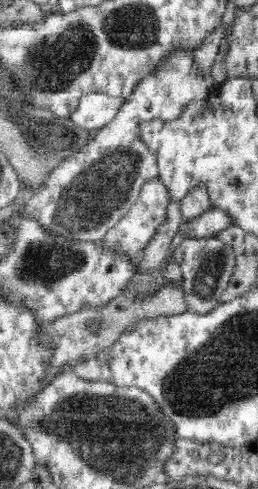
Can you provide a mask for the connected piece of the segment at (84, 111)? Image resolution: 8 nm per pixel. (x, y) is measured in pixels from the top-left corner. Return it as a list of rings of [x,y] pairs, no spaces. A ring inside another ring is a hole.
[[[99,92],[87,94],[69,119],[79,128],[93,133],[105,127],[117,114],[123,100]]]

